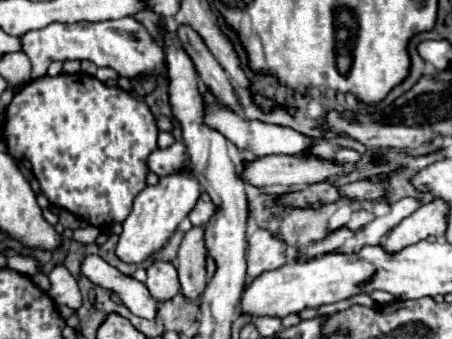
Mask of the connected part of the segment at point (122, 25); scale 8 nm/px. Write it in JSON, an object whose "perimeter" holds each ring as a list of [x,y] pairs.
{"perimeter":[[[125,16],[119,20],[105,22],[73,22],[73,24],[49,24],[43,30],[31,30],[21,36],[21,50],[29,56],[33,64],[31,78],[41,78],[47,74],[51,62],[59,60],[89,60],[95,66],[113,68],[119,76],[129,80],[157,76],[163,84],[167,84],[167,64],[165,64],[165,46],[147,32],[147,28],[137,22],[133,16]]]}

